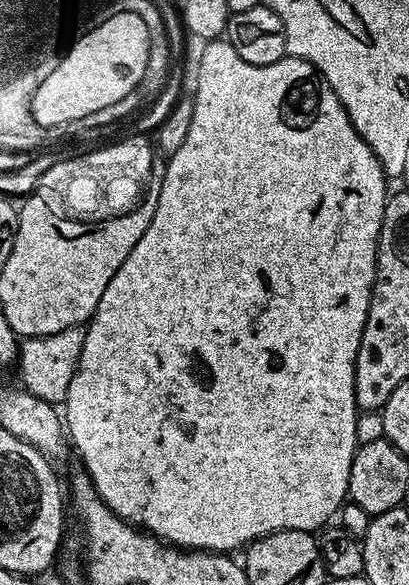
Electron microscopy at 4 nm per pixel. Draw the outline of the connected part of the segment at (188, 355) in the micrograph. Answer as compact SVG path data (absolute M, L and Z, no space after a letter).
M217 39L217 40L215 40L215 41L210 41L210 42L207 42L207 44L205 44L205 45L204 45L204 46L203 46L203 48L204 48L204 50L202 50L202 51L201 51L201 53L200 53L200 66L198 66L198 67L197 67L197 69L196 69L196 93L195 93L195 92L194 92L194 96L193 96L193 97L192 97L192 118L191 118L191 119L190 119L190 127L189 127L189 128L188 128L188 130L187 130L187 131L186 131L186 139L185 139L185 140L183 140L183 142L182 142L182 147L178 147L178 151L174 151L174 152L173 152L173 153L171 153L171 155L170 155L170 156L169 156L169 157L168 157L168 158L167 158L167 161L168 161L168 166L167 166L167 165L166 165L166 164L165 164L165 165L164 165L164 166L163 166L163 169L162 169L162 176L161 176L161 179L160 179L160 194L159 194L159 195L158 195L158 207L157 207L157 208L156 208L156 210L155 210L155 211L154 211L154 219L150 219L150 227L146 227L146 231L145 231L145 232L144 232L144 234L143 234L143 235L142 235L142 239L138 239L138 243L134 243L134 251L132 251L132 252L131 252L131 253L130 253L130 255L128 255L128 256L127 256L127 257L126 257L126 263L122 263L122 267L118 267L118 271L117 271L117 272L116 272L116 274L115 274L115 275L114 275L114 279L110 279L110 283L106 283L106 291L102 291L102 299L98 299L98 307L97 307L97 308L96 308L96 310L95 310L95 311L94 311L94 315L93 315L93 316L92 316L92 317L91 317L91 318L90 318L90 320L88 320L88 321L87 321L87 323L86 323L86 343L85 343L85 344L83 344L83 345L82 345L82 355L81 355L81 356L80 356L80 358L79 358L79 359L78 359L78 367L77 367L77 368L76 368L76 370L75 370L75 371L74 371L74 379L70 379L70 387L69 387L69 388L68 388L68 390L67 390L67 391L66 391L66 395L65 395L65 396L64 396L64 400L63 400L63 402L62 402L62 416L63 416L63 418L64 418L64 423L65 423L65 426L66 426L66 432L67 432L67 434L68 434L68 436L69 436L69 438L70 438L70 445L71 445L71 448L72 448L72 449L73 449L73 450L75 450L75 452L76 452L76 449L77 449L77 451L78 451L78 453L79 453L79 455L80 455L80 457L81 457L81 459L82 459L82 460L84 460L84 463L85 463L85 465L86 465L86 466L84 466L84 467L85 467L85 468L86 468L86 472L87 472L87 475L88 475L88 477L89 477L89 479L90 479L90 480L91 480L91 481L92 481L92 485L93 485L93 486L94 486L94 488L96 488L96 495L97 495L97 497L100 497L100 498L101 498L101 500L103 500L103 501L104 501L104 502L105 502L105 504L107 504L107 505L108 505L108 506L109 506L109 508L111 508L111 509L112 509L112 512L113 512L113 513L115 513L115 514L116 514L116 516L117 516L117 517L122 517L122 518L124 518L124 520L125 520L125 521L127 521L127 522L129 522L129 523L131 523L131 524L133 524L133 525L135 525L135 526L137 526L137 527L140 527L140 526L143 526L143 528L144 528L144 529L145 529L145 530L147 530L147 532L149 532L149 533L151 533L151 534L152 534L152 536L153 536L153 537L158 537L158 538L161 538L161 539L170 539L170 541L171 541L171 544L173 544L173 545L175 545L175 546L177 546L177 547L179 547L179 548L182 548L182 549L202 549L202 550L205 550L205 551L207 551L207 552L209 552L209 553L222 553L222 554L225 554L225 555L228 555L228 554L231 554L231 553L232 553L232 552L233 552L233 551L232 551L232 550L231 550L231 549L237 549L237 551L240 551L240 550L243 550L243 549L244 549L244 548L245 548L245 547L247 547L247 546L249 546L249 545L251 545L251 544L252 544L252 542L253 542L253 541L257 541L257 539L259 539L259 538L260 538L260 537L264 537L264 536L265 536L265 535L267 535L267 534L268 534L268 533L277 533L277 532L278 532L278 531L282 531L282 530L283 530L283 529L306 529L306 530L309 530L309 531L320 531L320 530L323 530L323 529L324 529L324 528L325 528L325 526L327 526L327 525L328 525L328 524L329 524L329 522L327 522L327 521L328 521L328 520L330 520L330 519L331 519L331 517L332 517L332 520L333 520L333 518L335 518L335 517L336 517L336 516L337 516L337 514L339 514L339 512L340 512L340 510L341 510L341 508L342 508L342 506L343 506L343 505L344 505L344 504L345 504L345 501L346 501L346 498L347 498L347 495L348 495L348 484L349 484L349 483L350 483L350 463L351 463L351 462L352 462L352 460L353 460L353 459L354 459L354 455L355 455L355 454L356 454L356 450L357 450L357 448L358 448L358 446L357 446L357 443L356 443L356 418L357 418L357 416L358 416L358 410L357 410L357 408L356 408L356 392L355 392L355 391L354 391L354 375L355 375L355 374L356 374L356 356L357 356L357 355L358 355L358 347L359 347L359 346L360 346L360 340L361 340L361 339L362 339L362 331L363 331L363 330L364 330L364 324L365 324L365 323L366 323L366 315L367 315L367 314L368 314L368 304L369 304L369 303L370 303L370 299L371 299L371 298L372 298L372 285L373 285L373 284L374 284L374 283L375 283L375 282L376 282L376 240L378 240L378 238L379 238L379 237L380 237L380 228L381 228L381 227L382 227L382 215L360 215L360 213L384 213L384 207L326 207L326 205L330 205L330 195L328 195L328 193L332 193L332 189L336 189L336 185L334 185L334 183L332 183L332 181L334 181L334 179L330 179L330 177L385 177L385 175L384 175L384 168L382 168L382 166L381 166L381 165L348 165L348 163L352 163L352 161L354 161L354 159L352 159L352 153L350 153L350 151L352 151L352 149L354 149L354 147L356 147L356 145L358 145L358 143L362 143L362 142L364 142L364 140L363 140L363 139L362 139L362 135L354 135L354 131L355 131L355 130L356 130L356 128L355 128L355 127L354 127L354 126L353 126L353 125L352 125L352 126L351 126L351 127L346 127L346 125L344 125L344 121L342 121L342 119L346 119L346 118L347 118L347 117L348 117L348 115L340 115L340 113L341 113L341 112L342 112L342 110L343 110L343 109L344 109L344 105L343 105L343 103L342 103L342 102L340 102L340 100L339 100L339 99L338 99L338 95L337 95L337 94L336 94L336 93L335 93L335 91L333 91L333 89L332 89L332 88L331 88L331 87L330 87L330 86L329 86L329 85L328 85L328 82L327 82L327 81L325 81L325 80L324 80L324 78L323 78L323 77L321 77L321 75L320 75L320 73L319 73L319 71L317 71L317 70L316 70L316 68L315 68L315 67L314 67L314 66L313 66L313 65L311 65L311 64L310 64L310 63L309 63L309 62L308 62L308 61L303 61L303 60L302 60L302 59L301 59L301 57L293 57L293 56L291 56L291 55L285 55L285 56L284 56L284 57L283 57L283 58L282 58L282 59L278 59L278 63L266 63L266 64L265 64L265 65L251 65L251 64L250 64L250 63L246 63L246 59L242 59L242 55L238 55L238 51L234 51L234 47L233 47L233 46L232 46L232 44L230 44L230 43L229 43L229 42L228 42L228 40L227 40L227 39Z

